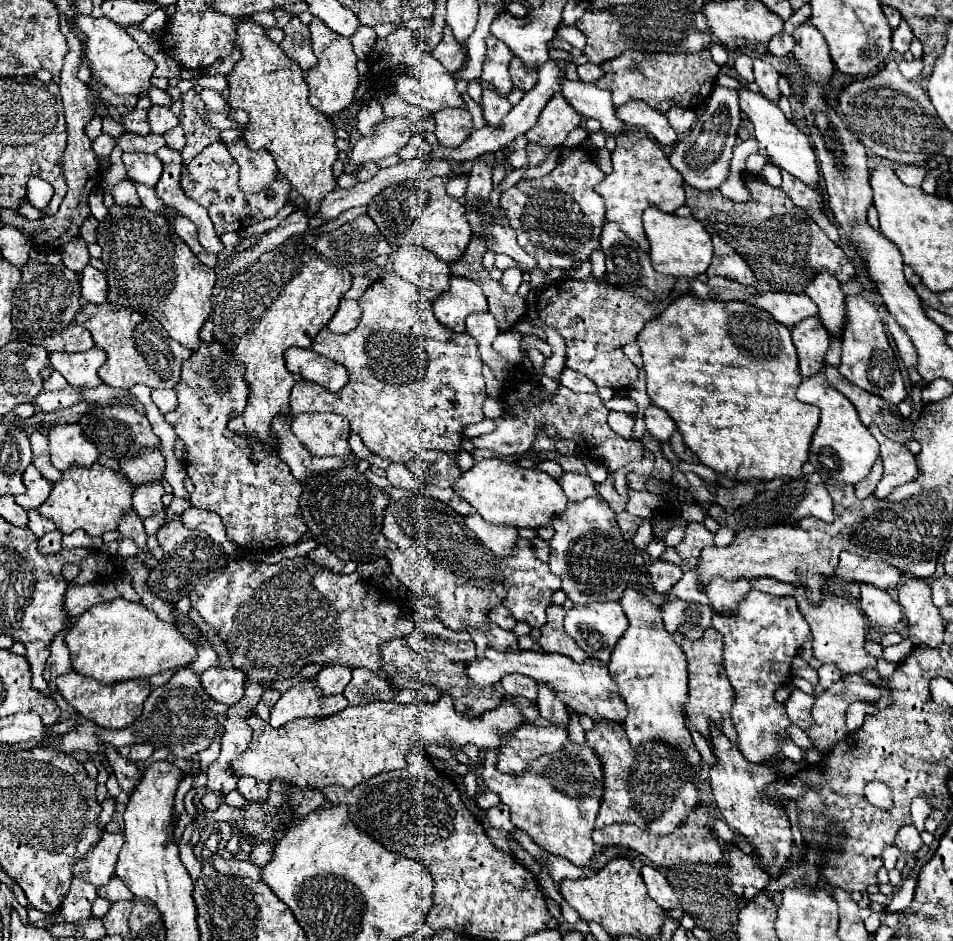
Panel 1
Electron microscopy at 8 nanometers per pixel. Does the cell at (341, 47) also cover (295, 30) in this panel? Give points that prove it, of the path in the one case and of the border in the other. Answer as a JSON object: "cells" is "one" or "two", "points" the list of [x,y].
{"cells":"two","points":[[304,72],[311,69],[317,63],[308,27]]}

